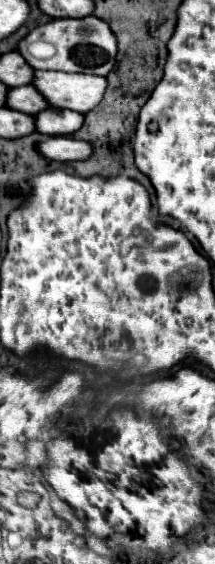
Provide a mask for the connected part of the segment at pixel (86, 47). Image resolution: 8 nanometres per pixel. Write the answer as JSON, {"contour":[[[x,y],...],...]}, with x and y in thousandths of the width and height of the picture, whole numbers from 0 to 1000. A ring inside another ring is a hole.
{"contour":[[[400,28],[400,32],[298,32],[298,35],[251,35],[233,43],[205,43],[140,57],[84,82],[84,92],[130,106],[130,113],[167,124],[298,124],[298,128],[391,128],[391,131],[447,131],[447,135],[493,135],[530,117],[540,117],[540,96],[549,96],[549,71],[540,60],[521,57],[512,43],[447,32],[447,28]],[[149,71],[214,71],[260,82],[260,99],[223,106],[177,106],[140,99],[130,78]]]}

